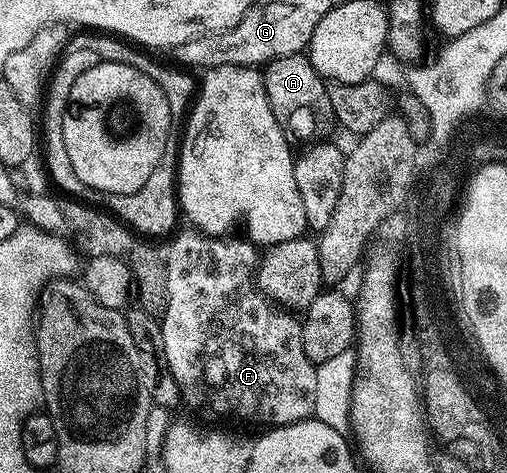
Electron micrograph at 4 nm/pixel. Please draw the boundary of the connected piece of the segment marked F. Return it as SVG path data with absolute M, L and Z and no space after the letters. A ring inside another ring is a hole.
M195 229L180 230L170 240L167 251L165 247L165 298L167 308L161 316L161 339L163 335L163 355L167 358L166 370L175 384L179 387L179 394L184 404L188 403L195 411L208 411L211 415L240 415L247 423L260 423L263 429L284 427L302 419L309 419L315 413L315 398L317 397L316 364L305 357L303 345L303 325L294 314L283 309L276 309L260 292L253 282L253 272L257 267L256 244L246 238L231 239L232 237L216 237L205 235Z

